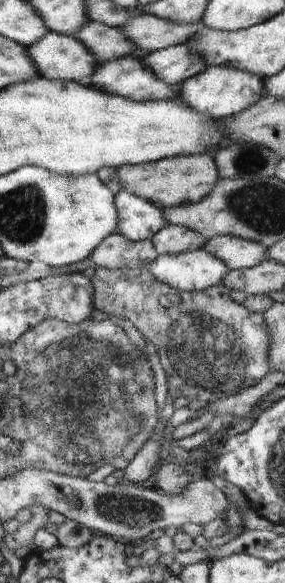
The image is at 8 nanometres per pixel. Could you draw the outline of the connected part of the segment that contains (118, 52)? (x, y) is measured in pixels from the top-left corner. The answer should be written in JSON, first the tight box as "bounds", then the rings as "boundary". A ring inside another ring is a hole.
{"bounds":[73,21,135,63],"boundary":[[[87,21],[73,37],[85,44],[93,52],[94,58],[103,63],[129,56],[135,48],[120,28],[94,21]]]}

